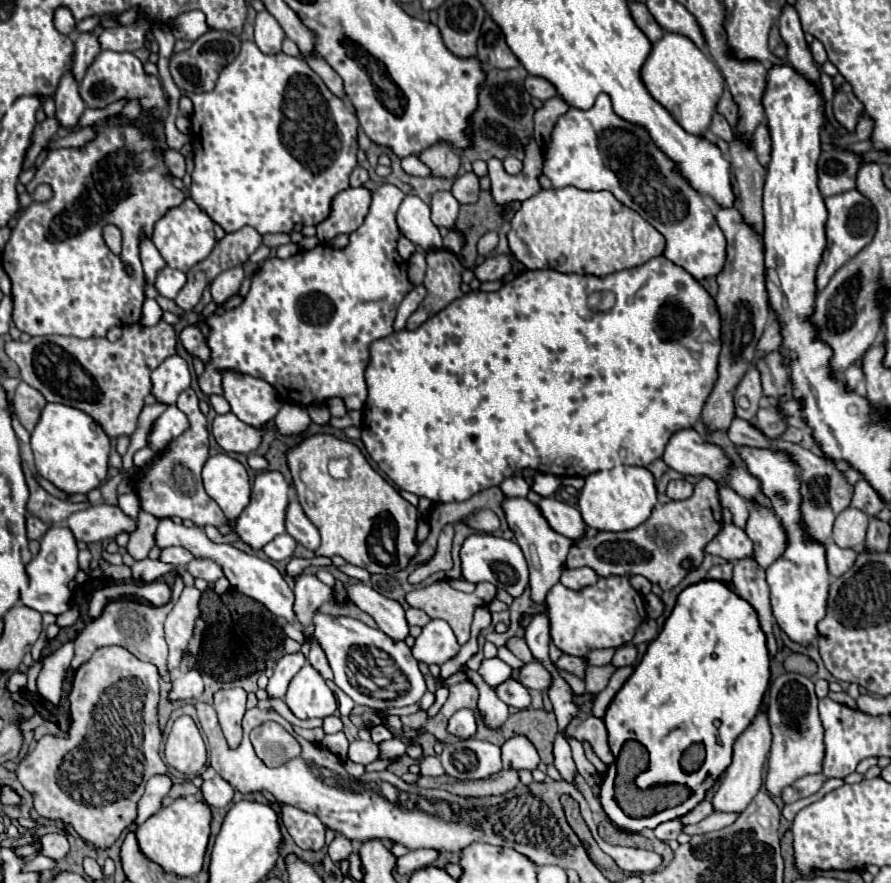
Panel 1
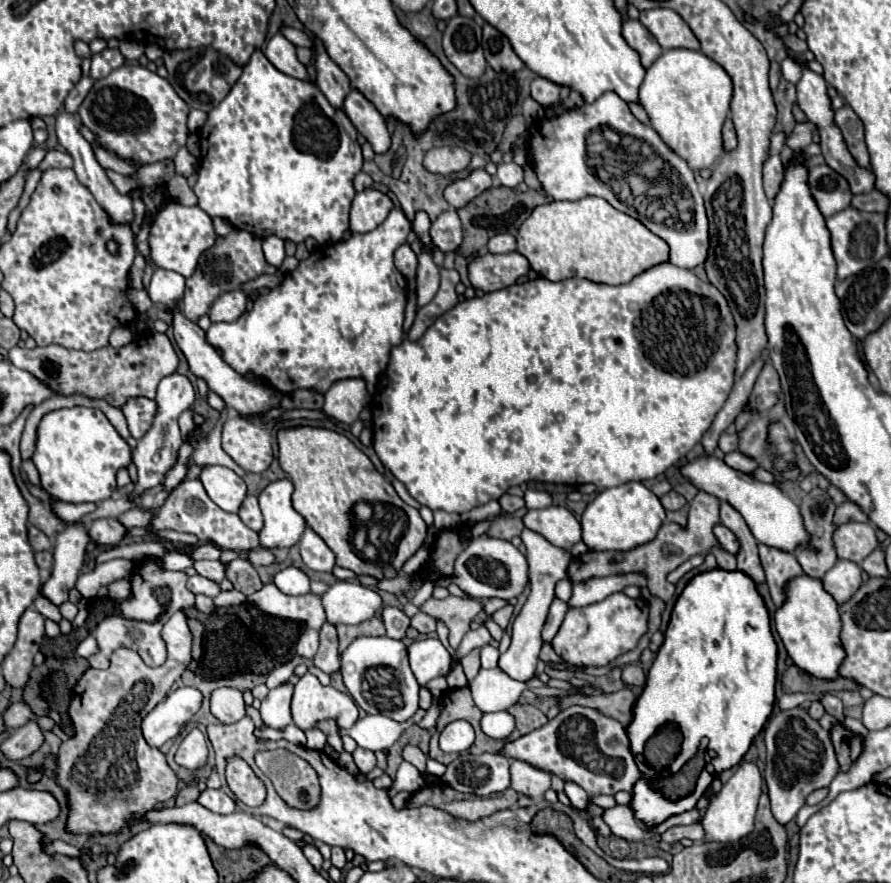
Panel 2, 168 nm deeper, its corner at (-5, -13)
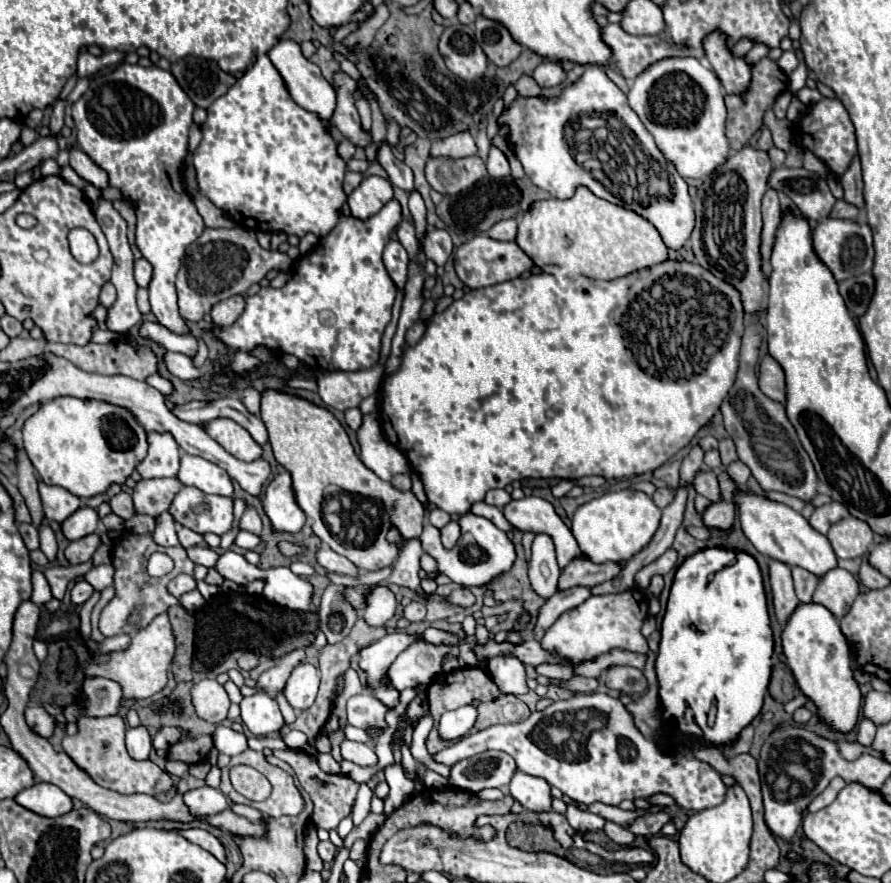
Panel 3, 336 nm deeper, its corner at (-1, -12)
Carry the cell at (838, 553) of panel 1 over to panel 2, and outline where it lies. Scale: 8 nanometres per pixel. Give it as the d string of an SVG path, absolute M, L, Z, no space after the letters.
M839 559L821 579L823 589L841 605L845 603L845 599L851 599L857 591L857 587L861 587L861 569L859 565L855 565L853 561L843 561Z

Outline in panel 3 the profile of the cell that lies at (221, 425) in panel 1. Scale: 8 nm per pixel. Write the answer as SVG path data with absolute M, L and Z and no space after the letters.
M215 418L205 424L207 434L219 442L231 456L243 460L243 462L253 462L261 458L261 446L251 438L251 434L239 426L231 418Z

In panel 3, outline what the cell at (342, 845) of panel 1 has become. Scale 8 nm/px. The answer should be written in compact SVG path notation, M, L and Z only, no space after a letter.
M327 840L327 842L319 842L317 852L319 852L319 856L321 856L323 862L333 862L333 858L337 854L337 848L335 848L335 844L331 840Z

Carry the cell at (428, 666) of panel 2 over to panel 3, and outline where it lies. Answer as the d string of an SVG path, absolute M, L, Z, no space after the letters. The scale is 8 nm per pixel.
M415 640L389 668L393 686L397 686L397 690L405 690L417 684L431 684L435 676L441 674L441 658L451 648L450 645L435 646L425 640Z

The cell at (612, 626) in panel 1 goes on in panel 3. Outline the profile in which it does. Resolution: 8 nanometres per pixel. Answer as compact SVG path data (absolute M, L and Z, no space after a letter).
M637 588L621 594L591 596L581 606L561 614L561 618L545 632L541 646L545 646L545 650L553 654L569 658L571 662L589 660L613 648L645 654L649 650L647 640L641 636L641 624L645 616L647 616L647 596L641 594L641 590Z

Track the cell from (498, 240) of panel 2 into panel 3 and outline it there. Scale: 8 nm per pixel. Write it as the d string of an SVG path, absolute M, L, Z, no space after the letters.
M515 220L497 222L493 228L489 228L487 236L493 238L493 240L501 240L501 242L505 242L505 240L515 240L515 236L517 236L517 222L515 222Z

